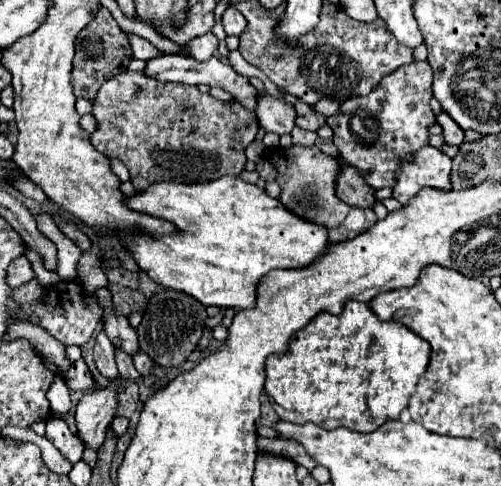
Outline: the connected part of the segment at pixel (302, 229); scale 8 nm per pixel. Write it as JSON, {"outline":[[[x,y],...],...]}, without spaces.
{"outline":[[[221,177],[209,183],[165,183],[151,185],[151,189],[137,193],[127,199],[127,205],[135,211],[143,211],[161,219],[167,219],[179,227],[179,233],[173,237],[151,237],[139,231],[129,231],[123,239],[125,247],[131,251],[133,259],[139,263],[149,277],[163,287],[183,291],[193,295],[199,303],[217,305],[221,309],[249,309],[257,305],[257,287],[261,279],[273,269],[303,269],[313,261],[323,257],[329,251],[329,231],[325,225],[315,225],[313,221],[301,219],[289,209],[283,207],[281,201],[269,197],[257,185],[245,183],[241,177]]]}

